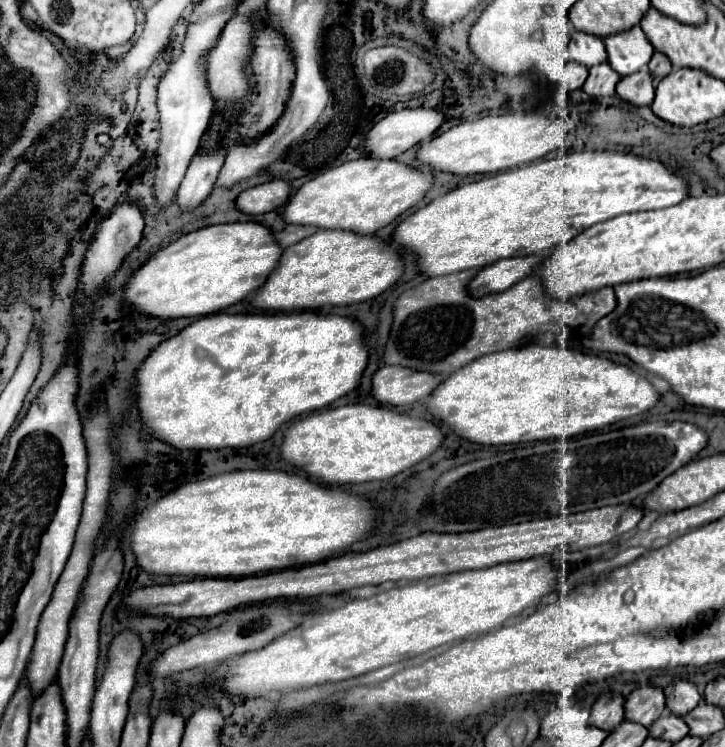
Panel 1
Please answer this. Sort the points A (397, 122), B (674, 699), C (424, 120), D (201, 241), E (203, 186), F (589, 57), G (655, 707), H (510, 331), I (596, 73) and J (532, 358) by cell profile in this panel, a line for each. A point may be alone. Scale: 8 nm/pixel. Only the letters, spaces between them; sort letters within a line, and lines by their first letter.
A C
B
D
E
F
G
H
I
J

